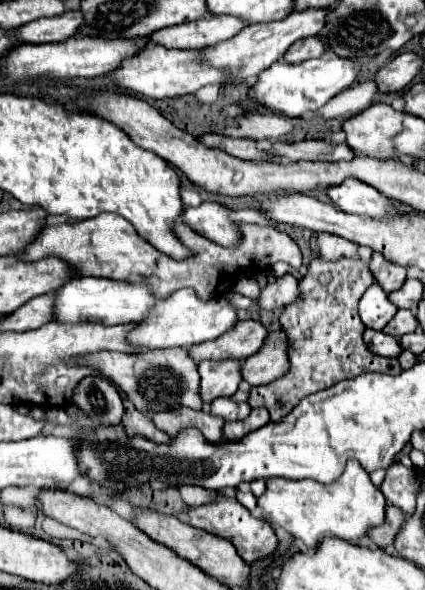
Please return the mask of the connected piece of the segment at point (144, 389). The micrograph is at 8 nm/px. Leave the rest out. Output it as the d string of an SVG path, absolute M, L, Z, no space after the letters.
M182 347L146 351L136 355L126 355L118 351L90 353L90 357L86 357L86 365L94 365L94 369L98 369L100 375L110 379L116 387L120 387L138 411L150 413L176 407L190 407L190 409L204 407L200 399L200 375L196 363L190 361L188 351Z

